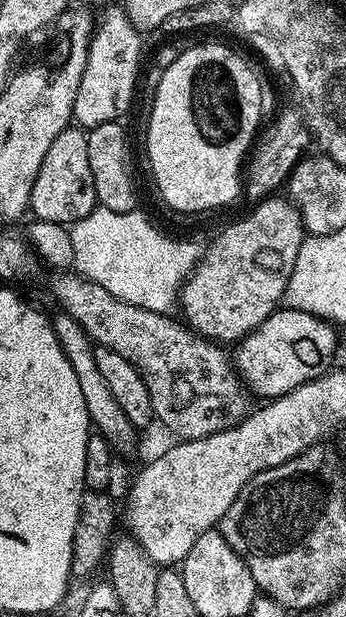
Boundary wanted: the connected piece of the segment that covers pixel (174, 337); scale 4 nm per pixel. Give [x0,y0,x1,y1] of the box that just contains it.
[52,273,250,440]

